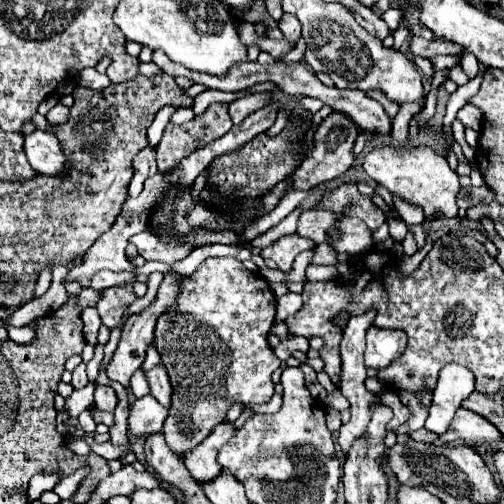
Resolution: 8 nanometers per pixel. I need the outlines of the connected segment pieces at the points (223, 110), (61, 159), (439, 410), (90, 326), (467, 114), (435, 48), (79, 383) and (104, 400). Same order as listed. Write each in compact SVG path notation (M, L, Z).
M211 103L207 107L207 111L203 115L193 117L189 123L183 125L175 125L169 123L165 127L163 139L159 141L159 145L155 147L157 151L157 169L161 175L169 175L169 171L175 171L181 165L181 159L185 159L185 155L191 155L193 151L197 151L197 147L205 147L209 145L213 139L225 135L229 131L229 127L233 127L233 121L227 113L227 103Z
M35 131L25 135L25 153L31 167L37 173L45 173L51 177L65 177L69 175L69 159L61 151L61 143L57 137L45 131Z
M457 363L445 365L439 373L439 381L433 391L425 429L437 435L445 433L449 429L449 423L453 421L453 415L457 413L461 403L473 393L473 389L475 389L475 379L469 369Z
M88 307L83 310L81 317L85 340L87 343L95 346L97 344L98 331L102 325L97 309L94 307Z
M467 103L465 107L461 107L459 109L459 113L457 113L457 119L465 125L465 127L473 127L475 131L479 131L479 127L481 127L481 111L473 105L473 103Z
M413 37L411 39L411 51L417 57L425 57L431 59L435 55L459 55L465 49L453 41L427 41L423 37Z
M81 363L81 365L77 365L75 369L73 369L73 381L71 381L71 385L75 387L75 389L83 389L85 385L87 385L87 373L85 373L85 363Z
M97 385L97 389L95 389L95 405L105 413L113 413L115 407L117 407L117 395L115 395L113 387Z

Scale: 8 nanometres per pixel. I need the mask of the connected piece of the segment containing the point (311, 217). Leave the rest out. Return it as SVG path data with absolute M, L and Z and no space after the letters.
M311 209L311 211L303 211L299 217L299 225L297 225L297 233L301 237L311 239L313 243L325 243L327 241L327 227L333 223L335 213L333 211L319 211L319 209Z

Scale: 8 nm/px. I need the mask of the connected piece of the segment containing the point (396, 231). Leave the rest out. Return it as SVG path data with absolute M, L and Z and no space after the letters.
M388 219L389 235L401 243L407 233L407 225L404 221Z

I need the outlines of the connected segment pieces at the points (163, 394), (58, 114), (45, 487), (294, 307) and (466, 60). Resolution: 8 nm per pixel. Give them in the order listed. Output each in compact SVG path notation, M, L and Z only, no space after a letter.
M159 365L159 367L155 367L155 369L151 369L151 371L147 371L145 373L147 375L147 379L149 379L149 387L151 387L151 395L163 405L163 407L167 407L169 409L169 403L171 403L171 391L173 391L173 387L171 387L171 381L169 381L169 375L167 375L167 371L165 371L165 367L163 365Z
M57 103L49 113L47 113L47 121L49 123L65 123L65 119L69 119L69 109L61 103Z
M35 475L29 483L29 489L27 489L29 503L39 499L39 495L43 491L51 491L55 487L55 483L59 483L59 475Z
M283 295L277 299L277 319L287 319L295 311L299 311L303 305L301 295Z
M465 52L461 57L460 66L470 79L475 77L479 71L478 60L472 53L469 52Z

